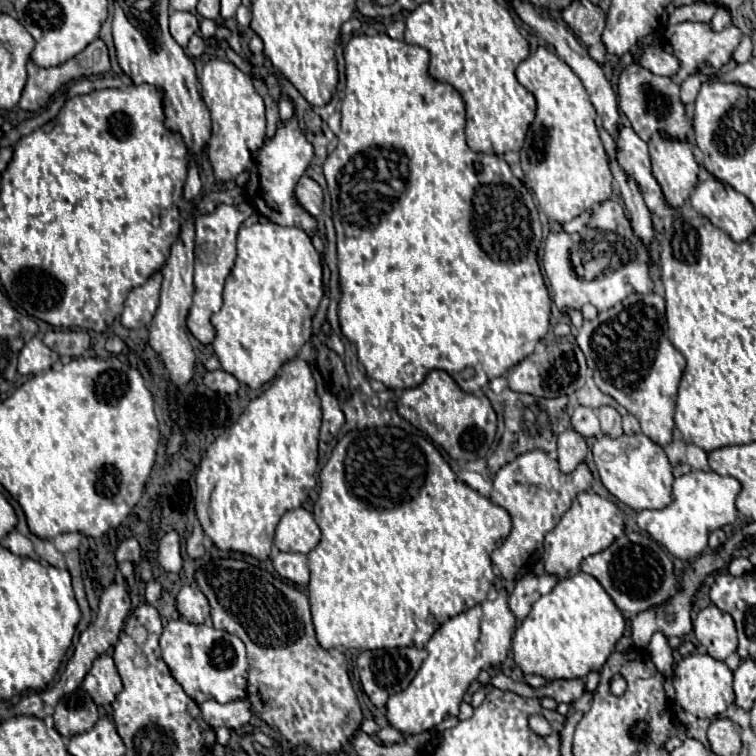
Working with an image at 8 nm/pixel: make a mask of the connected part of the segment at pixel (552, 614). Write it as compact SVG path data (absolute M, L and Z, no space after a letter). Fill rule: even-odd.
M579 572L573 578L559 580L549 594L541 596L533 604L529 616L515 630L513 646L511 646L513 658L525 674L537 674L537 676L543 676L545 680L585 678L589 672L601 670L601 666L611 656L617 640L623 636L623 630L625 630L625 618L609 598L609 594L603 590L603 586L593 576Z

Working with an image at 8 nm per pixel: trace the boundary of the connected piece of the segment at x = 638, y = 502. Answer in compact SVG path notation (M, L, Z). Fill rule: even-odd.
M623 434L621 438L599 436L593 444L593 458L605 488L631 510L663 510L673 504L673 474L669 458L665 450L645 434Z

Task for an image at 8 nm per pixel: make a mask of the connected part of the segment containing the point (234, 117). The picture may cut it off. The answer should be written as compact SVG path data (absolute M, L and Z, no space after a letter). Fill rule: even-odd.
M213 58L205 62L199 77L200 92L211 112L211 140L207 144L207 156L211 160L215 178L235 180L251 162L250 148L260 148L265 140L265 104L257 94L253 80L247 72L239 70L229 60ZM205 74L205 76L203 76Z

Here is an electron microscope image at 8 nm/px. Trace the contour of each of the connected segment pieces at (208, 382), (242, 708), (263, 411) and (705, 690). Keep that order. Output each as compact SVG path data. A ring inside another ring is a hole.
M215 370L215 372L207 372L203 378L205 386L215 390L215 392L223 392L223 394L235 394L239 390L239 382L235 376L227 374L225 370Z
M237 700L237 702L229 702L229 704L203 702L199 708L203 714L203 720L211 728L219 728L219 726L239 728L253 718L253 710L251 710L249 700Z
M291 360L283 366L273 386L267 388L259 398L249 402L239 422L225 430L225 434L207 448L207 456L201 460L197 470L195 512L205 536L219 550L237 550L243 554L251 554L257 560L267 560L267 552L271 550L271 536L275 534L279 518L287 510L299 508L307 500L309 490L315 486L319 426L321 402L315 394L313 374L307 362Z
M689 654L675 666L673 678L677 690L677 702L683 706L685 712L695 714L697 718L713 718L721 716L729 704L735 700L733 692L733 672L727 668L725 662L711 658L709 654Z

